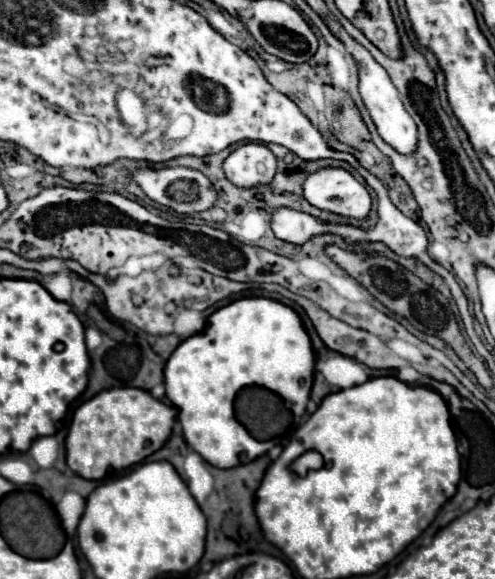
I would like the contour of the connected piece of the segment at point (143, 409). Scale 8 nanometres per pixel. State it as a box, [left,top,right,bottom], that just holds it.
[66,388,176,480]

